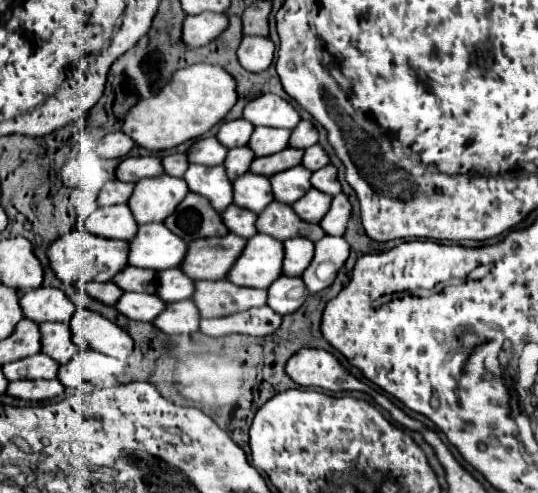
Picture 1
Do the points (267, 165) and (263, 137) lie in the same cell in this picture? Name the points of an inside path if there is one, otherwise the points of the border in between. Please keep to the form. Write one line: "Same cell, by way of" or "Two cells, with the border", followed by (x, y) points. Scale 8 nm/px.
Two cells, with the border (255, 157), (276, 154), (276, 152), (284, 150), (284, 148), (287, 148), (289, 145)

